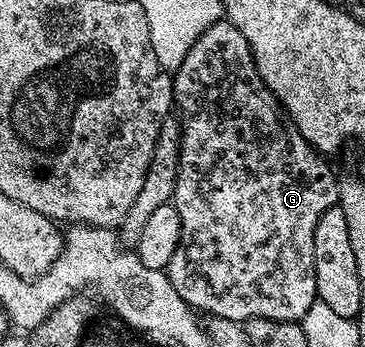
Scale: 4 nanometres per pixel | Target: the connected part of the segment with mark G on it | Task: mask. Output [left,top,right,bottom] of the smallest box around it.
[166,21,337,324]

